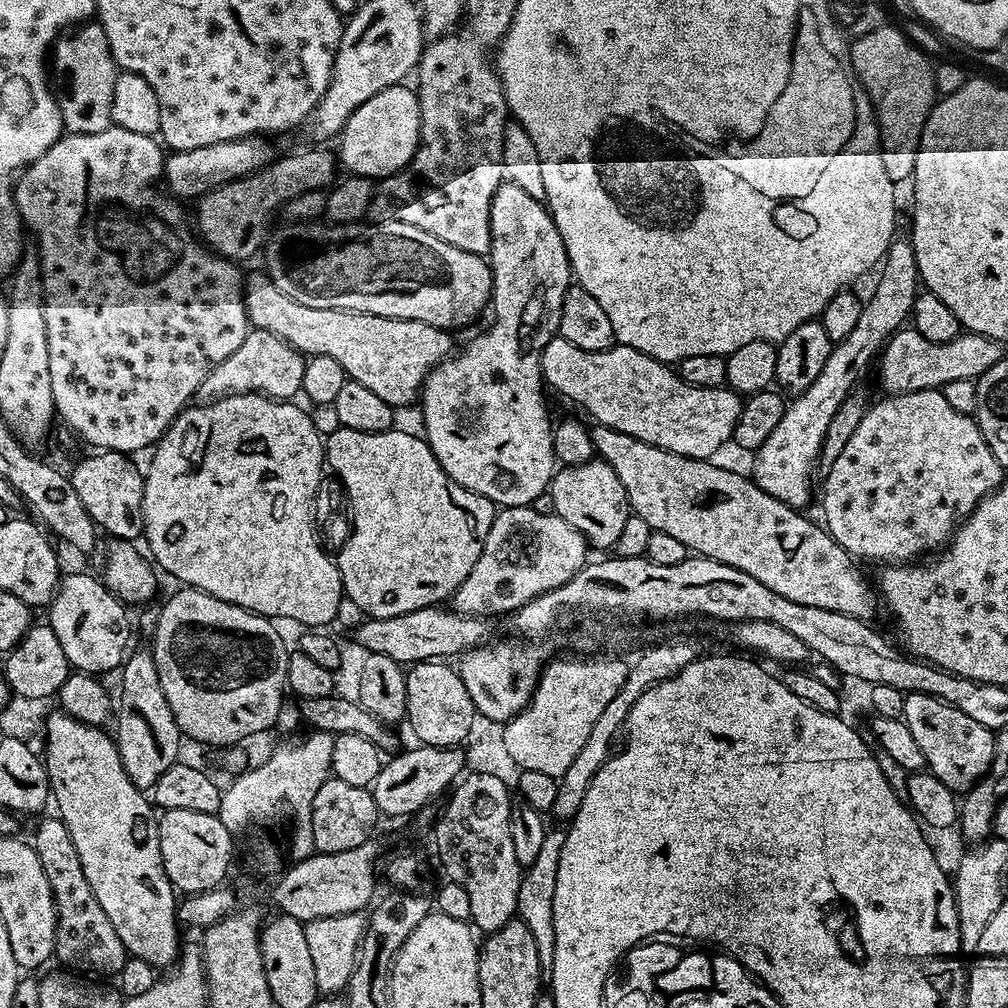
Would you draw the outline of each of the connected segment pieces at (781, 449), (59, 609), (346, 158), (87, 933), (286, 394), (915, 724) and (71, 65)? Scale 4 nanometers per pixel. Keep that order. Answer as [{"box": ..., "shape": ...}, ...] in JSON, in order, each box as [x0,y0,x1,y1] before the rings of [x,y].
[{"box":[751,239,922,510],"shape":[[[893,239],[888,247],[888,254],[879,269],[880,281],[877,282],[872,297],[864,300],[864,309],[854,330],[850,330],[844,340],[833,343],[830,358],[826,358],[826,366],[822,366],[818,378],[814,378],[808,389],[793,399],[796,400],[793,404],[791,401],[785,407],[782,422],[778,422],[778,427],[770,433],[770,438],[766,438],[766,442],[755,449],[751,480],[759,488],[766,490],[766,494],[778,498],[778,502],[786,506],[804,510],[811,502],[812,471],[817,471],[822,440],[826,438],[830,420],[834,418],[840,403],[857,387],[856,375],[867,370],[868,363],[877,359],[889,336],[905,327],[906,321],[911,317],[922,281],[920,272],[916,269],[911,239],[900,239]]]},{"box":[46,572,128,675],"shape":[[[72,572],[63,577],[56,595],[53,596],[51,604],[47,605],[46,622],[54,630],[58,642],[62,645],[69,665],[79,672],[87,672],[88,675],[101,675],[100,672],[108,672],[114,668],[119,669],[126,659],[128,646],[128,612],[123,600],[111,592],[104,584],[103,579],[91,576],[88,572]]]},{"box":[338,84,420,178],"shape":[[[395,84],[370,98],[370,102],[362,102],[354,114],[346,122],[344,131],[338,137],[338,160],[341,165],[348,167],[347,171],[353,176],[383,178],[392,176],[412,161],[412,155],[420,144],[420,107],[415,91],[404,84]]]},{"box":[34,818,126,978],"shape":[[[53,818],[42,821],[36,828],[34,847],[38,862],[42,862],[42,870],[46,870],[46,882],[50,882],[56,903],[55,959],[60,959],[65,964],[61,965],[72,974],[83,974],[88,978],[119,977],[126,959],[124,944],[114,926],[110,926],[106,910],[98,906],[98,898],[94,898],[90,882],[86,882],[78,850],[74,850],[74,838],[70,838],[70,830],[66,830],[63,820]]]},{"box":[195,328,305,402],"shape":[[[252,328],[246,334],[242,346],[226,358],[226,362],[218,362],[210,374],[206,374],[206,382],[198,386],[195,399],[200,402],[220,400],[223,396],[258,392],[262,396],[270,396],[273,400],[291,401],[301,395],[302,370],[305,355],[294,346],[287,344],[278,334],[270,334],[270,330]]]},{"box":[902,692,996,794],"shape":[[[917,692],[905,695],[902,719],[910,726],[910,734],[914,734],[922,750],[927,771],[933,772],[947,788],[963,794],[984,777],[996,749],[993,729],[982,726],[982,722],[974,722],[974,718],[962,714],[962,710],[930,694]]]},{"box":[50,22,118,136],"shape":[[[85,22],[63,33],[50,52],[50,68],[54,80],[60,83],[58,103],[64,132],[73,136],[93,136],[113,127],[114,82],[118,75],[116,59],[112,57],[110,42],[106,42],[106,30],[98,22]]]}]

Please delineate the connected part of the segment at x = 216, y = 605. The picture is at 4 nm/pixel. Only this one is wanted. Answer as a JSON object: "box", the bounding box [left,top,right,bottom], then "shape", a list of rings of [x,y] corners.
{"box":[150,586,290,746],"shape":[[[187,586],[179,589],[164,604],[164,609],[160,612],[160,621],[156,624],[156,637],[150,644],[150,651],[153,660],[158,666],[158,682],[162,682],[162,694],[166,694],[166,702],[170,702],[170,710],[178,722],[181,733],[192,740],[197,740],[200,744],[220,744],[219,746],[236,746],[240,740],[248,740],[251,736],[256,736],[259,732],[264,732],[280,716],[280,707],[284,704],[288,679],[286,678],[286,666],[290,655],[290,648],[284,645],[284,640],[280,637],[280,632],[275,628],[273,621],[267,616],[259,616],[256,612],[246,610],[242,606],[234,606],[230,602],[222,602],[222,598],[214,598],[197,588]]]}

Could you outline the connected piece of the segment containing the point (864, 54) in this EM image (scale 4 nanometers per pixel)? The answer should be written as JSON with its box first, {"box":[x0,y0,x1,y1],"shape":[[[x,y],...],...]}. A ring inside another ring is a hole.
{"box":[851,26,938,184],"shape":[[[885,26],[851,41],[852,69],[860,79],[866,99],[876,113],[876,125],[880,127],[880,149],[886,175],[893,184],[911,181],[914,162],[918,162],[918,150],[922,130],[938,100],[933,61],[928,61],[920,48],[902,31]]]}

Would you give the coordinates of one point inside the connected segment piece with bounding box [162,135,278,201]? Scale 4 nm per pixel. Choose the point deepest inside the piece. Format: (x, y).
(192, 174)

